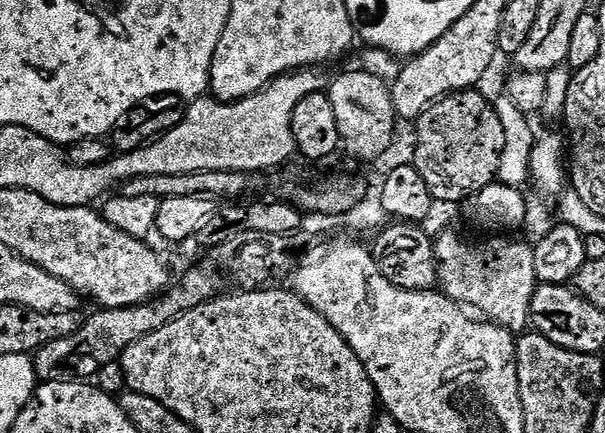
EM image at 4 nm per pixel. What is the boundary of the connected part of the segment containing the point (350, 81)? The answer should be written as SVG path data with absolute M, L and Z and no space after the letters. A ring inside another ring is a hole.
M348 70L331 79L326 93L330 104L334 104L334 120L338 120L338 136L343 149L348 149L356 158L382 157L398 125L389 83L368 70Z

